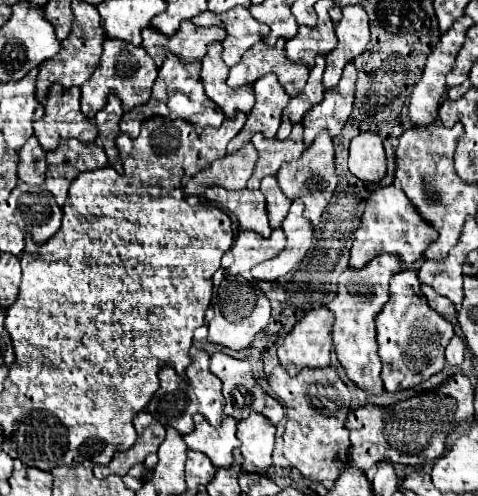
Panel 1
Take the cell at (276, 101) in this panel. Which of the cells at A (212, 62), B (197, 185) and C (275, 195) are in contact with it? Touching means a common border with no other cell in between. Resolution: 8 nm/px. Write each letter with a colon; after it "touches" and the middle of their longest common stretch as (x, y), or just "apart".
A: touches (254, 98)
B: touches (239, 149)
C: apart

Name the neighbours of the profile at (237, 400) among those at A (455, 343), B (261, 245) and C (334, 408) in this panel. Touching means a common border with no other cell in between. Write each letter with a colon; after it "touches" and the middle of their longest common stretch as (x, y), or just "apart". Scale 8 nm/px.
A: apart
B: apart
C: touches (282, 405)

